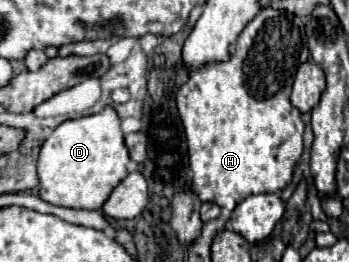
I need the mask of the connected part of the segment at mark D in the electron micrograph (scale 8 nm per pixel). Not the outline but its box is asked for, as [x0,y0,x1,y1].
[40,106,128,210]

